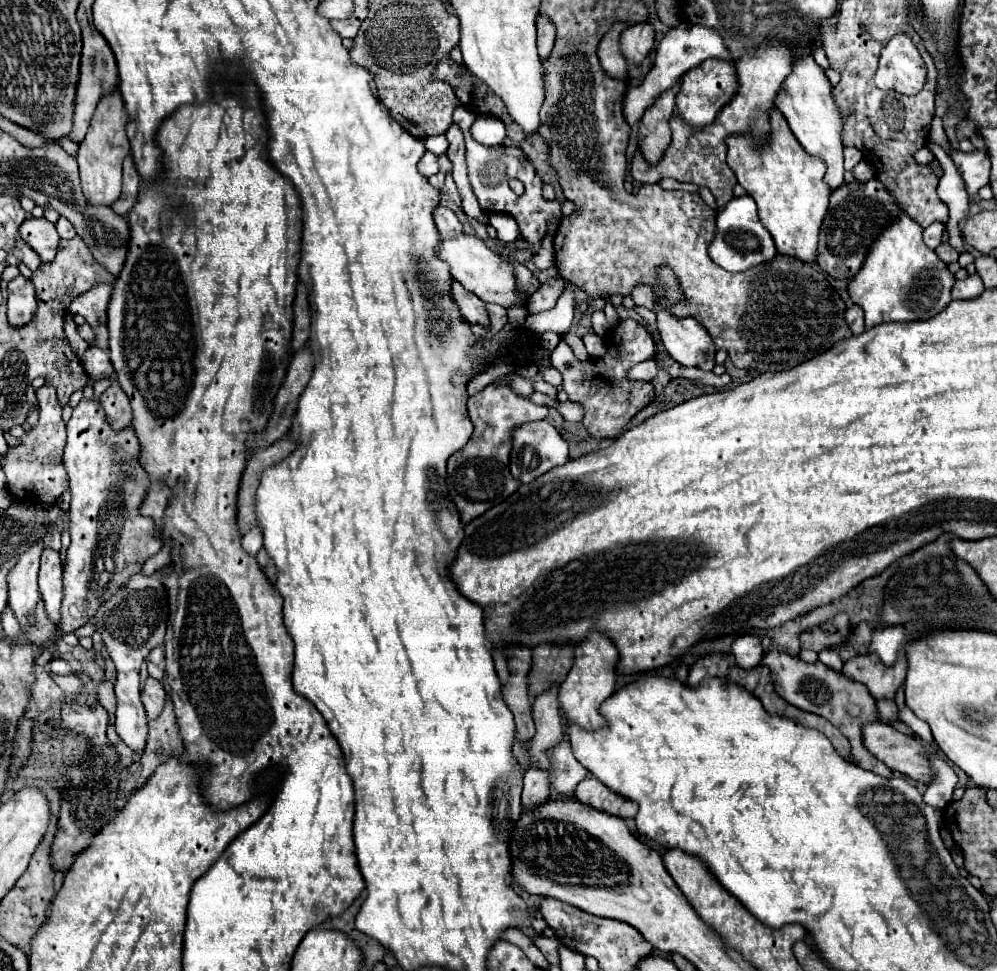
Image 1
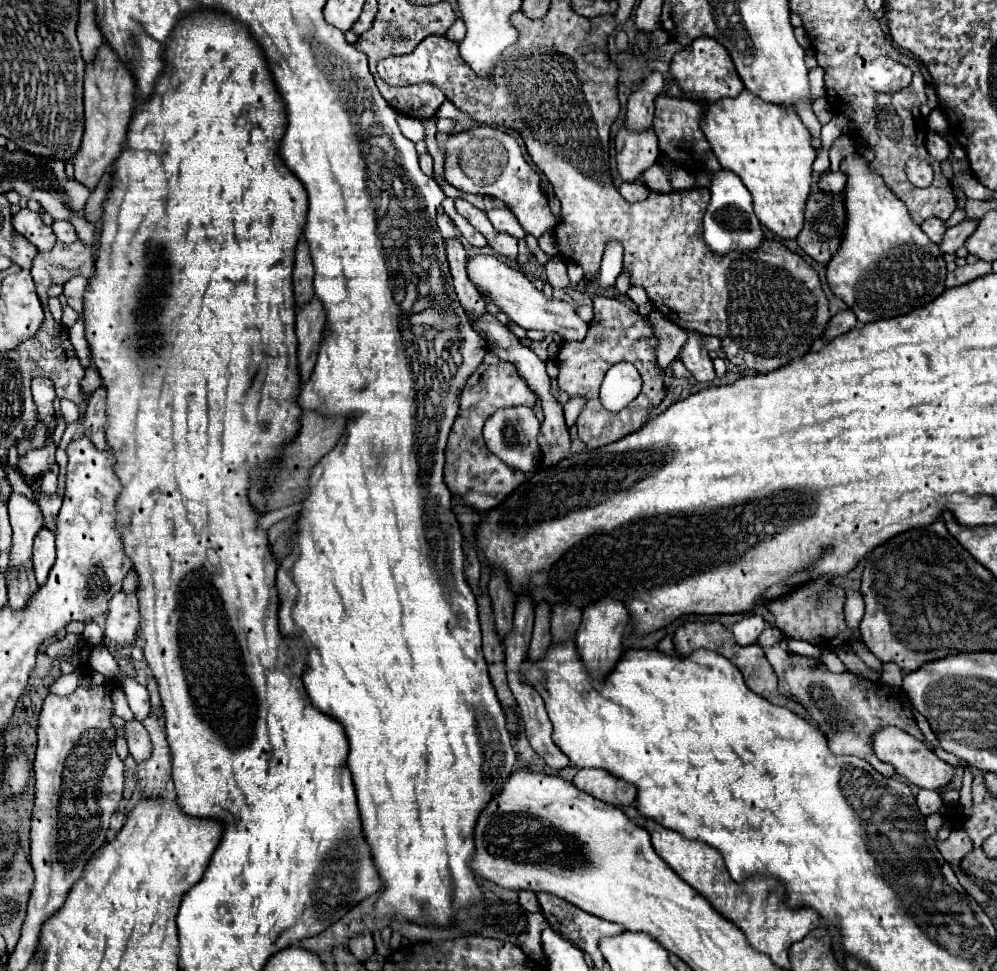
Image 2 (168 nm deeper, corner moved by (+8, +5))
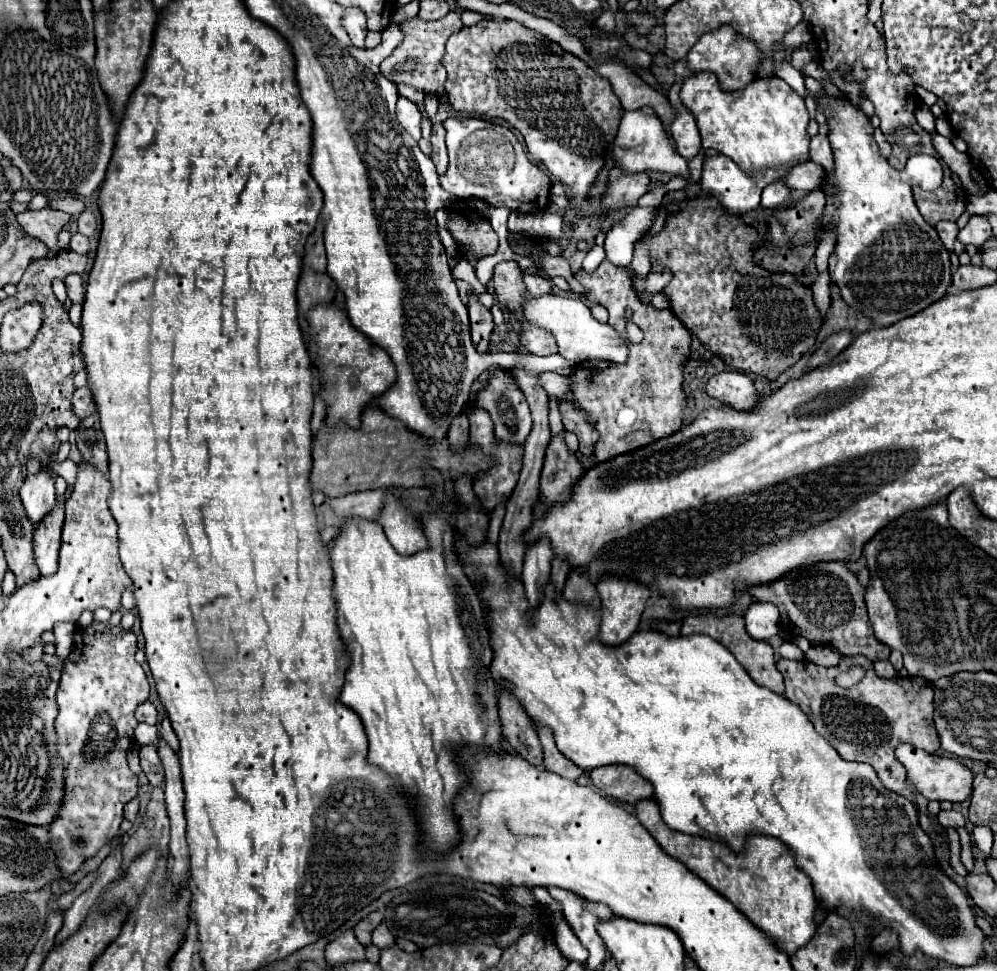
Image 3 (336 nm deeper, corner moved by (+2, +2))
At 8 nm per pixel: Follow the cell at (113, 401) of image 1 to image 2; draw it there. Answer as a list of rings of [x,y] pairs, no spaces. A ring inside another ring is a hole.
[[[100,386],[98,390],[92,392],[90,400],[88,400],[88,408],[86,408],[86,418],[84,418],[84,428],[86,428],[86,436],[94,442],[94,446],[98,450],[106,450],[106,390],[104,386]]]

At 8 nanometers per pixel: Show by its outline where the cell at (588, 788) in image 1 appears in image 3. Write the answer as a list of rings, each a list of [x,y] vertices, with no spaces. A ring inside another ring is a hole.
[[[628,765],[598,767],[590,773],[590,779],[604,795],[614,797],[616,801],[624,801],[624,803],[636,803],[640,799],[652,797],[654,793],[650,781],[640,777]]]

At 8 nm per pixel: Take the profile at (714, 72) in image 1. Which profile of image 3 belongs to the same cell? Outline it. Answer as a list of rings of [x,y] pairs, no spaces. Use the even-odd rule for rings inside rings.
[[[724,25],[702,35],[696,41],[696,45],[688,53],[688,67],[690,71],[712,71],[716,73],[722,89],[738,91],[754,81],[754,65],[758,65],[758,57],[762,57],[762,53],[758,53],[754,41],[746,41],[746,37],[738,37],[734,29]]]

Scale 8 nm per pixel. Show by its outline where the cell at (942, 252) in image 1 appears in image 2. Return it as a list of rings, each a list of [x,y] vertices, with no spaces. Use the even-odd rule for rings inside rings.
[[[966,218],[964,222],[960,222],[960,224],[952,226],[952,228],[948,228],[948,230],[944,232],[942,242],[940,242],[940,252],[942,252],[942,254],[946,254],[946,252],[954,254],[954,252],[966,242],[966,238],[974,232],[976,224],[978,224],[978,220]]]

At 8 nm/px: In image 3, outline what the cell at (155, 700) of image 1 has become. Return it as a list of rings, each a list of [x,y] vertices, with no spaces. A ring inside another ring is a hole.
[[[144,701],[142,705],[138,705],[136,709],[136,719],[140,723],[148,723],[148,725],[156,725],[158,723],[158,713],[156,707],[150,701]]]

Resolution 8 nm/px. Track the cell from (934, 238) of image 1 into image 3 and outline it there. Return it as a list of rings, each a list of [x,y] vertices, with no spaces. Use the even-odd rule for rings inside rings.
[[[942,221],[942,223],[936,225],[936,231],[938,231],[942,243],[946,245],[946,249],[952,249],[952,245],[954,245],[954,241],[956,241],[956,235],[958,235],[956,223],[952,223],[952,221]]]

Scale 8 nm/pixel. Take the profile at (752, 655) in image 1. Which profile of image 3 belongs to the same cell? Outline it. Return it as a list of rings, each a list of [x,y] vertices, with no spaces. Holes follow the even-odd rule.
[[[754,601],[748,611],[746,611],[746,631],[754,639],[766,641],[768,637],[776,635],[780,631],[778,627],[778,607],[764,603],[764,601]]]

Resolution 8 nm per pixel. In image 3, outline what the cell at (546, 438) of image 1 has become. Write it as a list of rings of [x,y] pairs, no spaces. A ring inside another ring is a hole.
[[[490,367],[482,377],[478,377],[472,385],[470,391],[470,401],[476,407],[482,407],[490,413],[490,419],[494,421],[494,431],[500,441],[518,441],[520,445],[526,441],[530,429],[532,429],[532,419],[530,419],[530,409],[526,405],[524,393],[514,385],[514,377],[510,375],[508,369],[502,367]]]

